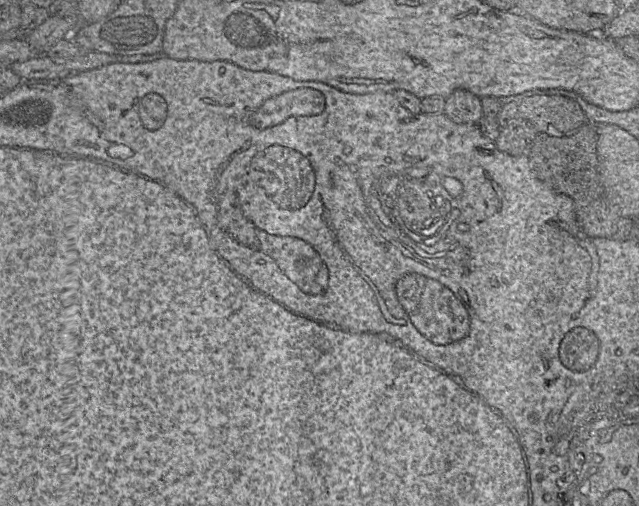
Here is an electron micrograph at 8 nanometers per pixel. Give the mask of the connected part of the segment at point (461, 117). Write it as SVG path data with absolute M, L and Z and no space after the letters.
M456 89L445 99L443 112L457 124L475 125L483 116L481 100L464 89Z

